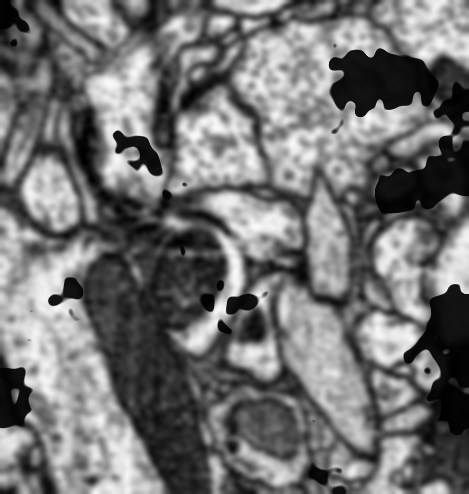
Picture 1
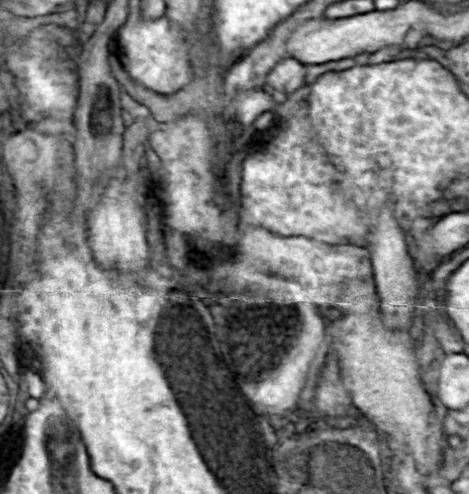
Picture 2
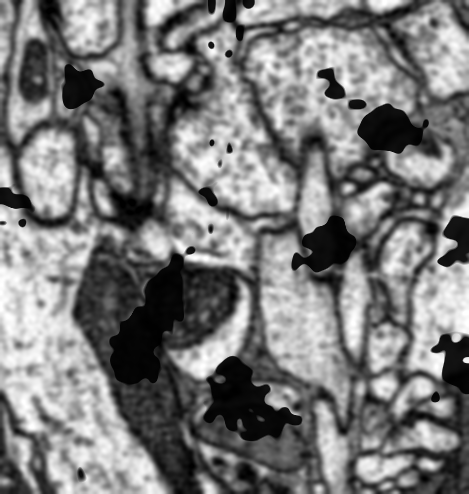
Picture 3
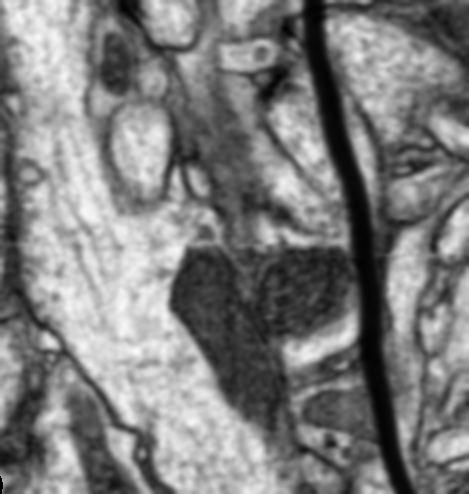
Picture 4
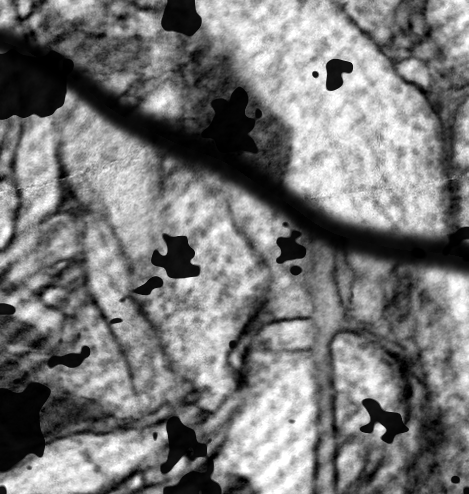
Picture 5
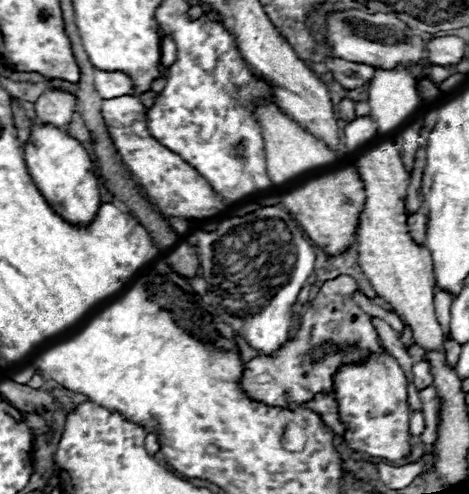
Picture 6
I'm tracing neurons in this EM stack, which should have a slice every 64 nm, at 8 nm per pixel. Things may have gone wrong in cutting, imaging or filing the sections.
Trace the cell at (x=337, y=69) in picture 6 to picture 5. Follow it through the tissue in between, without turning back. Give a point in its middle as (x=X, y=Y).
(x=54, y=295)

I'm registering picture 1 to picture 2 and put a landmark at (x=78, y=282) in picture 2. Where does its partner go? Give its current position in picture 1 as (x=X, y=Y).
(x=8, y=228)

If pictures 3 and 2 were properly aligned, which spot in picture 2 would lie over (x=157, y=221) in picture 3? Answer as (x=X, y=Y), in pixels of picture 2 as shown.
(x=229, y=260)

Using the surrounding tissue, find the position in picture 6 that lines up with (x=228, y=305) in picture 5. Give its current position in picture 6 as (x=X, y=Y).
(x=186, y=100)

